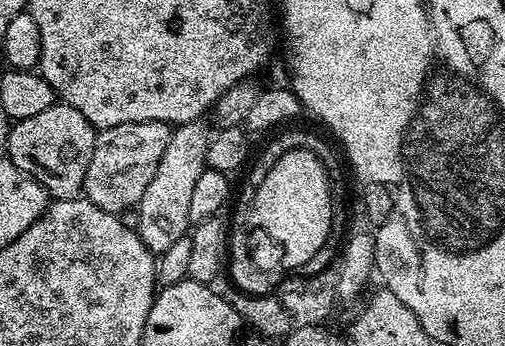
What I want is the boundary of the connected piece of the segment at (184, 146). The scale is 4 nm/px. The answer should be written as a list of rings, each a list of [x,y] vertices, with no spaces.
[[[193,120],[187,124],[177,125],[171,131],[168,150],[164,150],[164,158],[160,158],[160,166],[156,166],[156,174],[152,174],[152,182],[148,182],[148,190],[144,190],[136,206],[136,231],[150,252],[161,254],[169,248],[176,247],[181,240],[183,243],[191,227],[192,221],[188,210],[196,181],[206,169],[206,155],[212,135],[211,129],[206,129],[204,125],[202,120]]]

